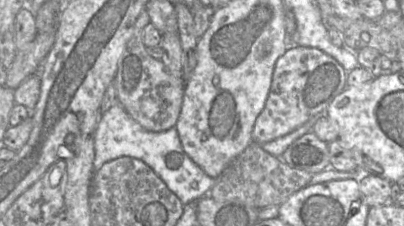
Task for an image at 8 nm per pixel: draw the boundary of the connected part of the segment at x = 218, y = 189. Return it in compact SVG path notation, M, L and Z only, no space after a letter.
M251 142L216 179L209 194L217 201L241 202L258 209L280 206L291 195L307 186L313 175L290 167L280 157L266 152L262 145Z

